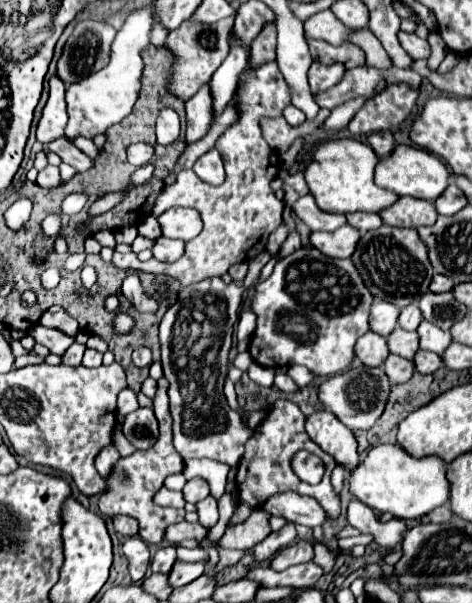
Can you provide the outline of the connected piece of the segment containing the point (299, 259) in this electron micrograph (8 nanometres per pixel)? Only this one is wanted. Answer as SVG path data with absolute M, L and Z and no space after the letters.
M302 246L286 258L280 258L274 266L274 272L264 282L256 284L256 294L252 300L252 310L258 316L258 326L254 338L250 340L252 360L266 368L280 368L302 364L312 370L316 376L332 376L342 372L354 360L356 340L370 330L368 316L374 298L366 290L356 266L352 260L338 260L322 254L314 246Z

